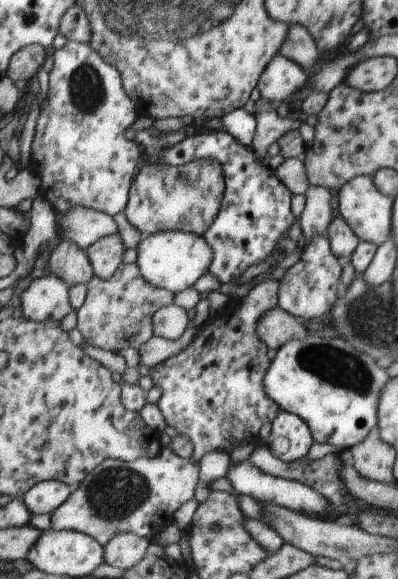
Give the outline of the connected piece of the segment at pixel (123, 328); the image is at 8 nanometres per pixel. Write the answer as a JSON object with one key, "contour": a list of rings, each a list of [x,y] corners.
{"contour":[[[127,264],[120,274],[115,274],[109,281],[103,281],[94,277],[88,284],[86,301],[77,311],[77,329],[83,335],[83,339],[93,347],[99,347],[112,353],[143,344],[152,338],[152,317],[161,308],[173,303],[174,295],[166,289],[149,285],[139,273],[138,267],[134,264]]]}

